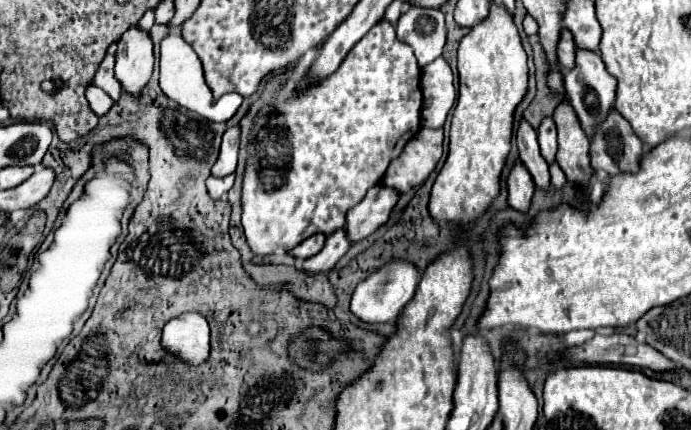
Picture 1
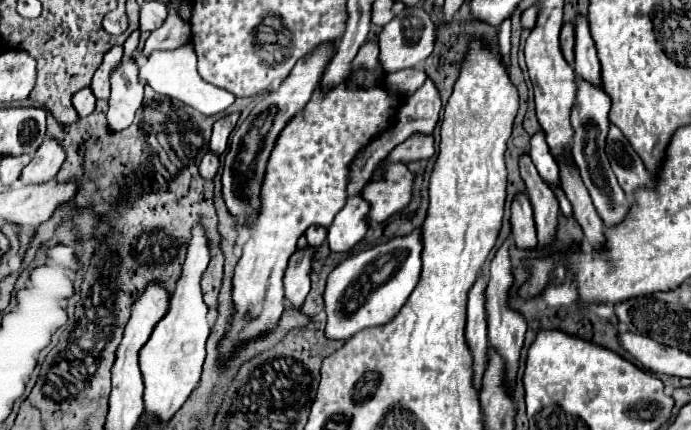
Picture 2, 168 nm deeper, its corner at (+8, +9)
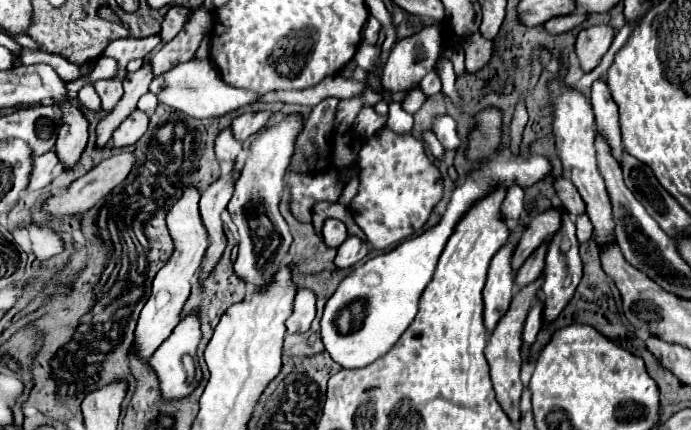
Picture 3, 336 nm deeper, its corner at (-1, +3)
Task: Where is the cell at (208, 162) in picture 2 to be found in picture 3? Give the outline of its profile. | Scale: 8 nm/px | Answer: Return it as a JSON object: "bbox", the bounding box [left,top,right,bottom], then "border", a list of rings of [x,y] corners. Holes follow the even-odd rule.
{"bbox":[216,128,242,174],"border":[[[224,128],[216,138],[216,158],[220,162],[222,174],[228,174],[228,170],[232,170],[234,160],[238,158],[240,152],[242,152],[242,142],[236,142],[232,138],[230,128]]]}

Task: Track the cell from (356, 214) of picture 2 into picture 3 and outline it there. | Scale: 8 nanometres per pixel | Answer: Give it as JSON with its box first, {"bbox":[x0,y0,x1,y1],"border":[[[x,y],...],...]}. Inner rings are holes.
{"bbox":[336,234,368,268],"border":[[[350,234],[338,248],[336,254],[336,266],[338,268],[350,268],[354,266],[358,260],[362,260],[368,254],[368,242],[360,240],[358,236]]]}

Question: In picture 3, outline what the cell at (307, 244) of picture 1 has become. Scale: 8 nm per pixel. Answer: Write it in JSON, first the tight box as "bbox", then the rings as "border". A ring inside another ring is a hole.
{"bbox":[322,218,348,248],"border":[[[328,218],[324,222],[324,228],[322,228],[322,238],[324,238],[324,244],[330,246],[330,248],[338,248],[344,240],[346,240],[348,232],[346,232],[346,226],[340,222],[340,220],[334,220],[334,218]]]}

